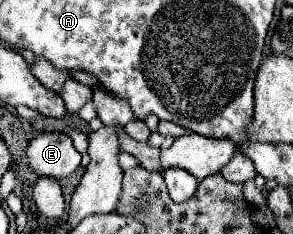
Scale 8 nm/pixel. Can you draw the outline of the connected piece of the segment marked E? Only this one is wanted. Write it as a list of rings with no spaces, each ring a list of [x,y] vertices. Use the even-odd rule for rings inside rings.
[[[38,133],[28,145],[30,167],[38,175],[68,177],[80,165],[80,153],[66,133]]]

